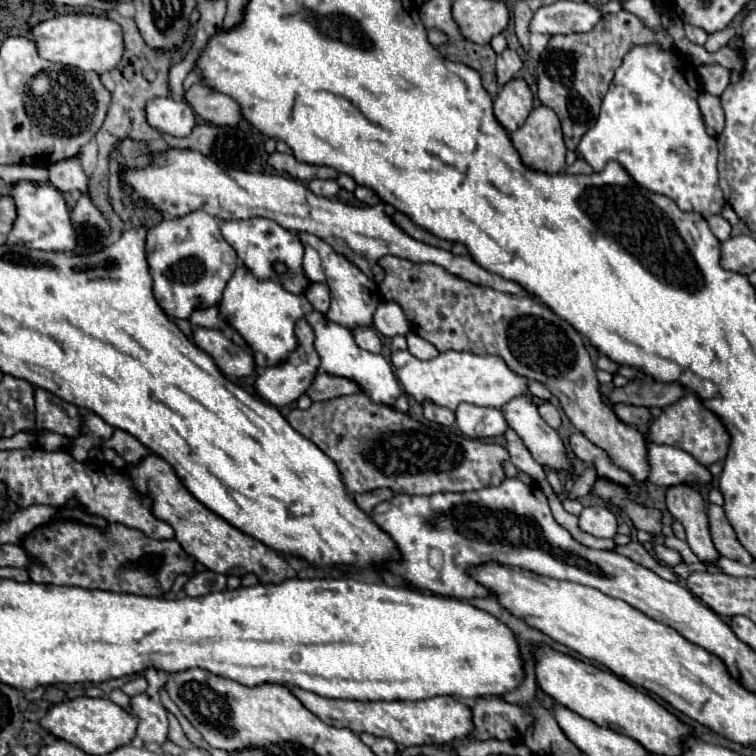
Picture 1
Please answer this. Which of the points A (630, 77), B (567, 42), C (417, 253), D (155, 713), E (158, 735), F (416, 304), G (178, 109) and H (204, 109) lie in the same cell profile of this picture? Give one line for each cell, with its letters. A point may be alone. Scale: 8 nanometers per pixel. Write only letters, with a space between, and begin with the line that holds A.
A
B
C
D E
F
G
H

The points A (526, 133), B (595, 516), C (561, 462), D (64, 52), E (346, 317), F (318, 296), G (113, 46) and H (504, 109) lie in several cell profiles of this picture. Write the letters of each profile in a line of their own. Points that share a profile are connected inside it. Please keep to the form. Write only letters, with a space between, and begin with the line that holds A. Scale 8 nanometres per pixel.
A
B
C
D G
E
F
H

